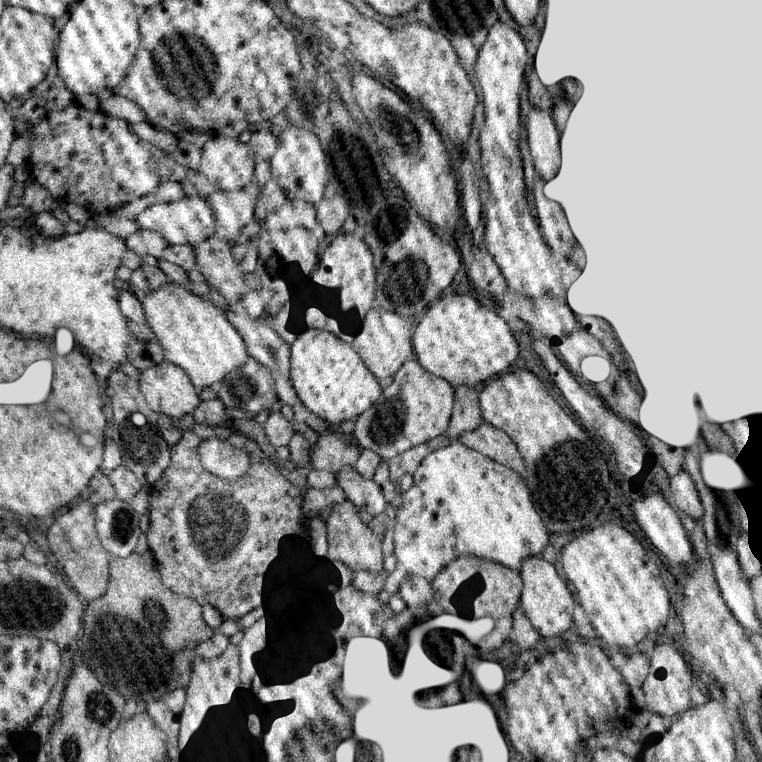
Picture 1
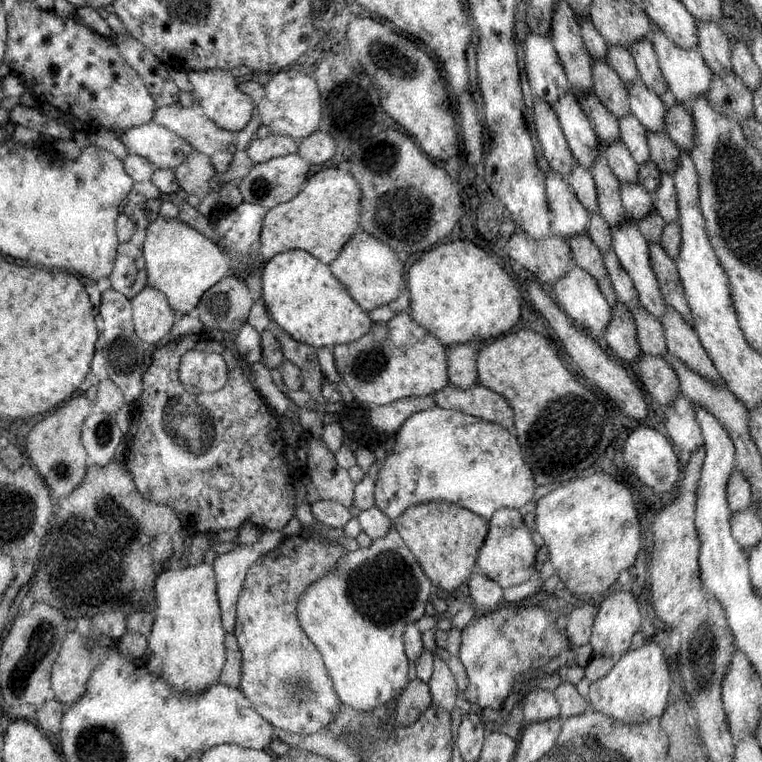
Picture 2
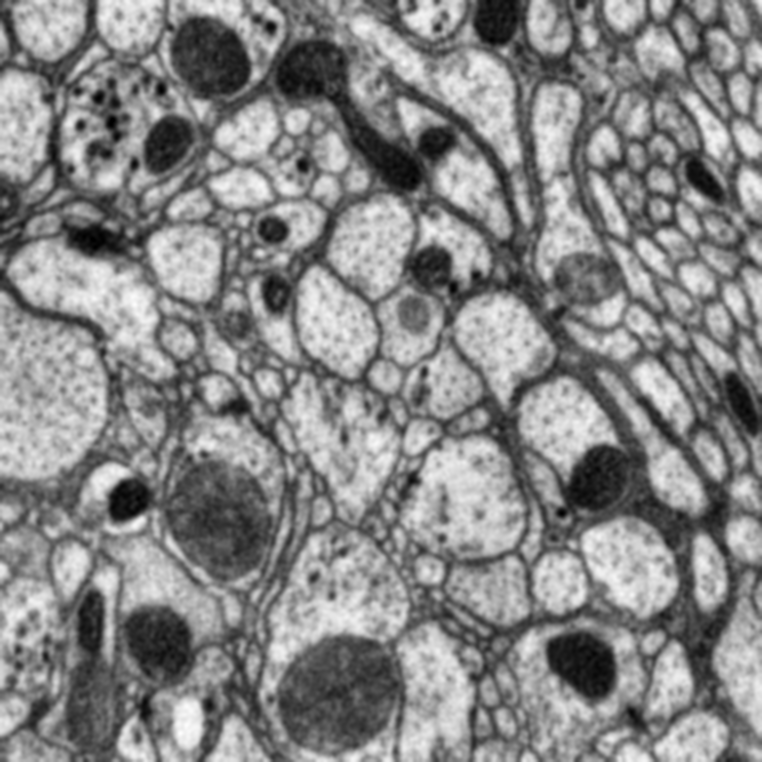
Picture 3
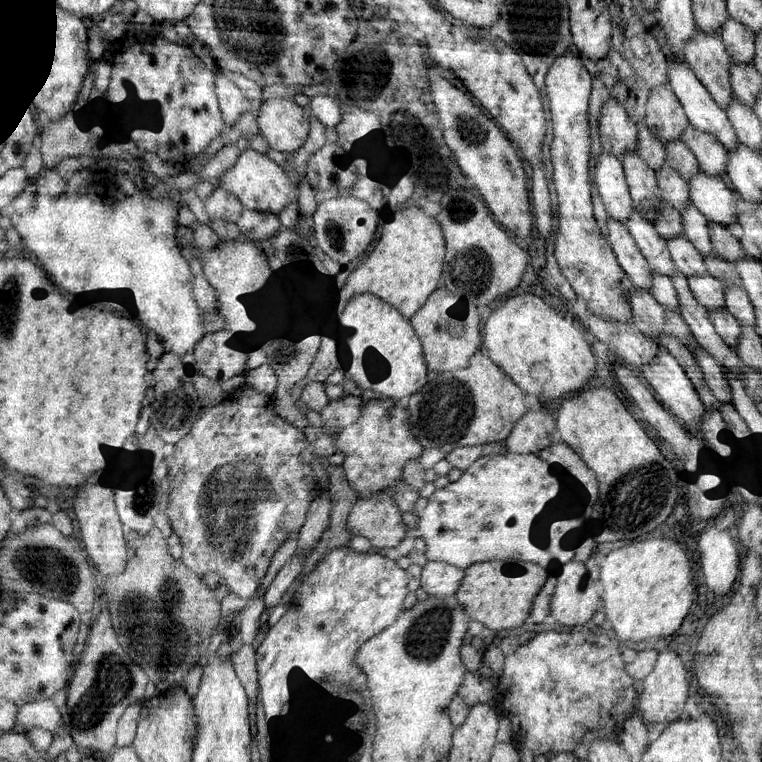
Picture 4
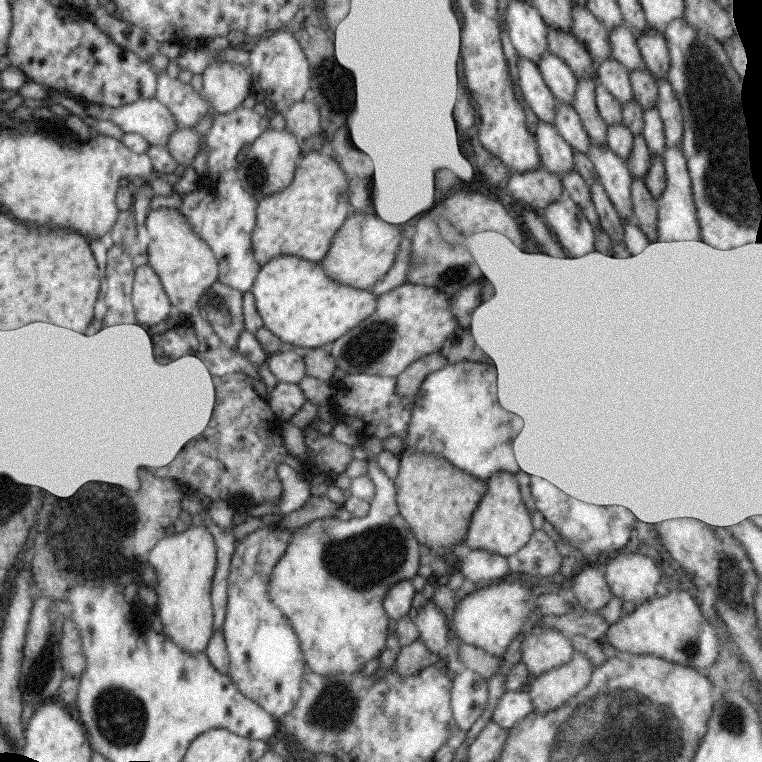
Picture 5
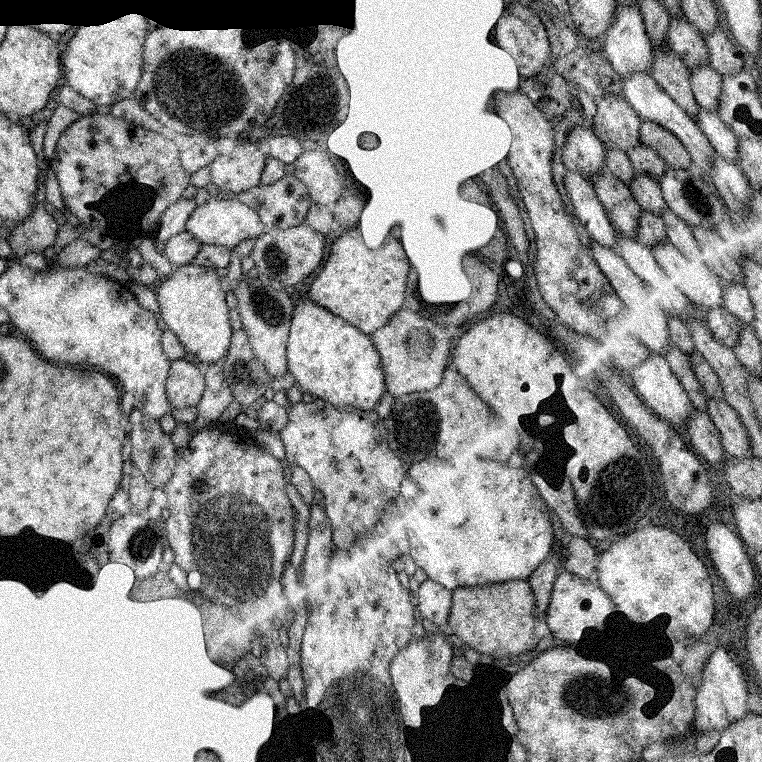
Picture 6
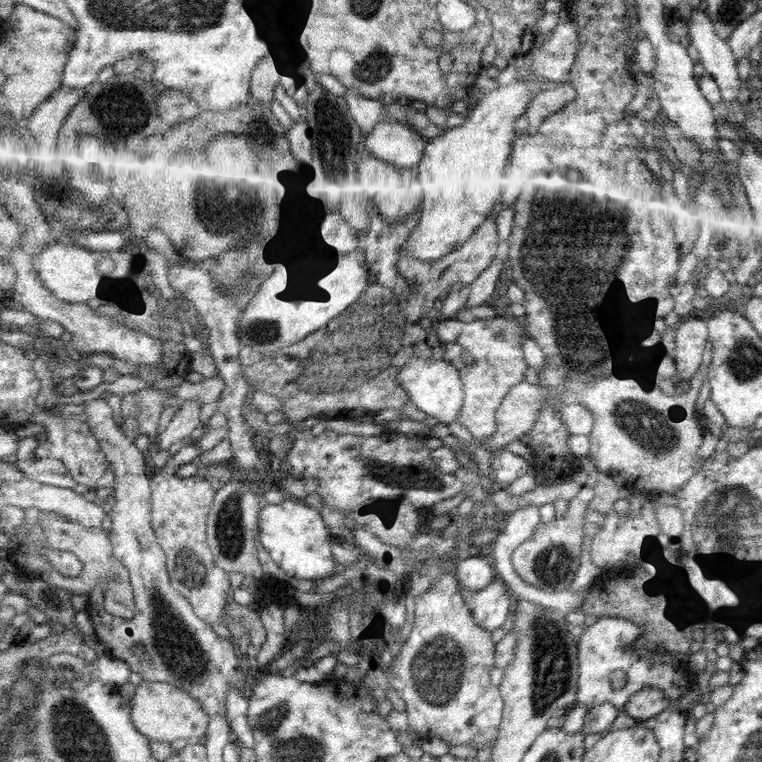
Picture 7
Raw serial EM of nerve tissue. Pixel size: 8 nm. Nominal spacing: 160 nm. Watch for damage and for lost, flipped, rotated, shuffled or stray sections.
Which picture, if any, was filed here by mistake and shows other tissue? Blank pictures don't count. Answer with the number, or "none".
7

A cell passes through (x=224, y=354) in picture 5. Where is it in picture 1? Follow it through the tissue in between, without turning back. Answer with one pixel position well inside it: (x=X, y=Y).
(x=221, y=457)

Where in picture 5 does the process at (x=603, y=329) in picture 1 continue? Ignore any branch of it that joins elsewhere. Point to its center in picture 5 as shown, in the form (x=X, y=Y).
(x=577, y=188)

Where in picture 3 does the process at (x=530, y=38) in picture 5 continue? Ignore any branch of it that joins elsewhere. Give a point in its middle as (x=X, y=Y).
(x=599, y=185)

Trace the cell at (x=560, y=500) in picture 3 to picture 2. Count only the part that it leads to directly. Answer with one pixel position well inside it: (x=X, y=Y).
(x=480, y=402)

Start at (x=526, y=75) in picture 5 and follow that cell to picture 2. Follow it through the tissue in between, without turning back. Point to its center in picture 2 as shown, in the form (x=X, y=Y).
(x=554, y=146)

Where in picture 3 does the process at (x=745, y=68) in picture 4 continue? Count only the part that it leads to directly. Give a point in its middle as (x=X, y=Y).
(x=740, y=88)

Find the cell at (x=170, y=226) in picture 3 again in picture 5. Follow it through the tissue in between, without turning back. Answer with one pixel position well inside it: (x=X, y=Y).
(x=185, y=265)

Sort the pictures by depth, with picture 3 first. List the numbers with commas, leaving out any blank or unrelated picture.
3, 6, 4, 1, 2, 5

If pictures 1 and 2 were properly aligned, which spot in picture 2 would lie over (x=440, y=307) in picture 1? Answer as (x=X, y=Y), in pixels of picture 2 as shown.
(x=443, y=260)

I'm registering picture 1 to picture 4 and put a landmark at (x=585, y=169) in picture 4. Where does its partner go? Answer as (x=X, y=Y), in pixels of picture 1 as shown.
(x=525, y=157)

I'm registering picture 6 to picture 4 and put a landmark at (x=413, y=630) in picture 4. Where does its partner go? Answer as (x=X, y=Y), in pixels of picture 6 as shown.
(x=419, y=647)

